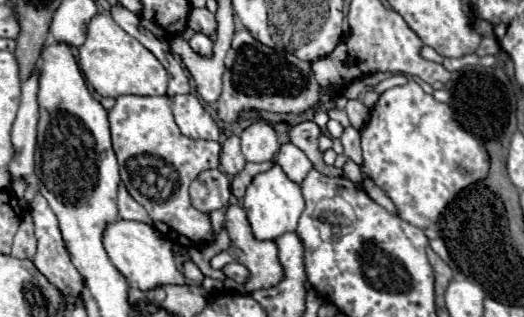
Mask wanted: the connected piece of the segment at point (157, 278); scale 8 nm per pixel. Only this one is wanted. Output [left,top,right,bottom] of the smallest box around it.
[104,219,186,291]

